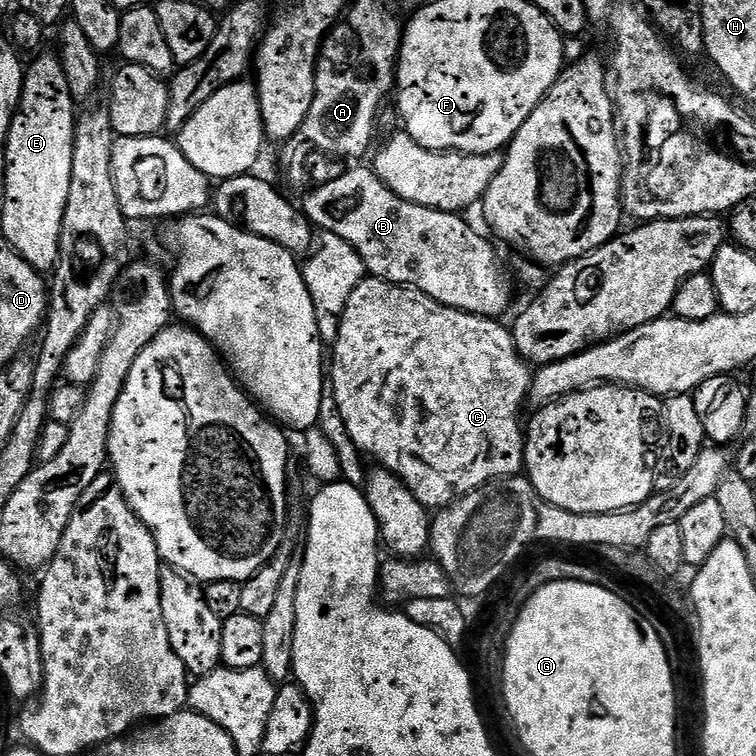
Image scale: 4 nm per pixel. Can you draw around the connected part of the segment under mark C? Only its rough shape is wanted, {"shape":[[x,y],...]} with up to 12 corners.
{"shape":[[365,278],[330,396],[429,510],[521,475],[501,321]]}

